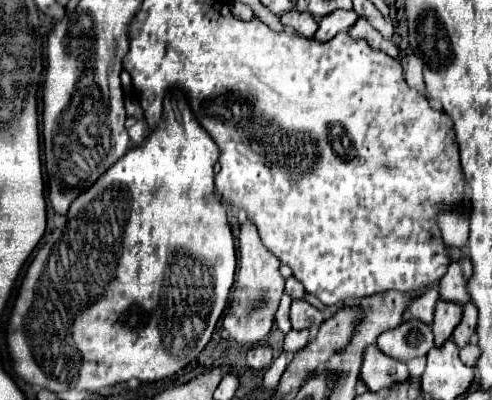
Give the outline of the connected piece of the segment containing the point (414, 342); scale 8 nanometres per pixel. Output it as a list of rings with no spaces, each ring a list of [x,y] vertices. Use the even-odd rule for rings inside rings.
[[[408,320],[402,322],[398,328],[380,334],[376,344],[384,354],[407,362],[410,375],[421,377],[428,350],[434,348],[434,334],[430,326],[424,326],[424,322]]]

